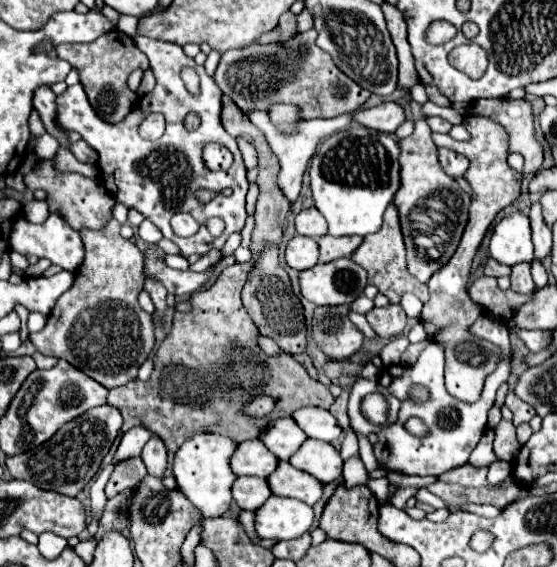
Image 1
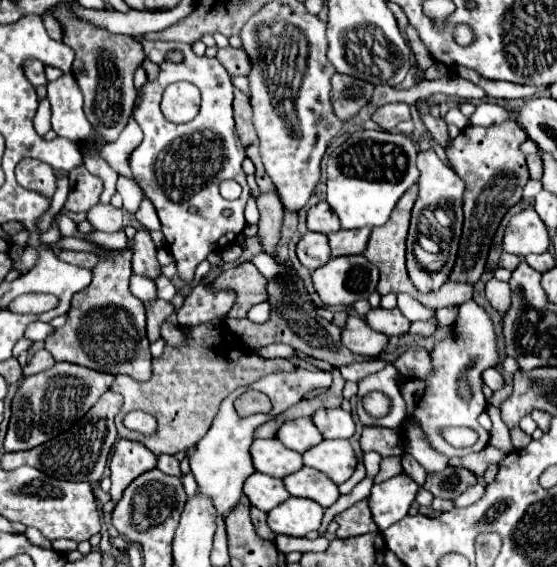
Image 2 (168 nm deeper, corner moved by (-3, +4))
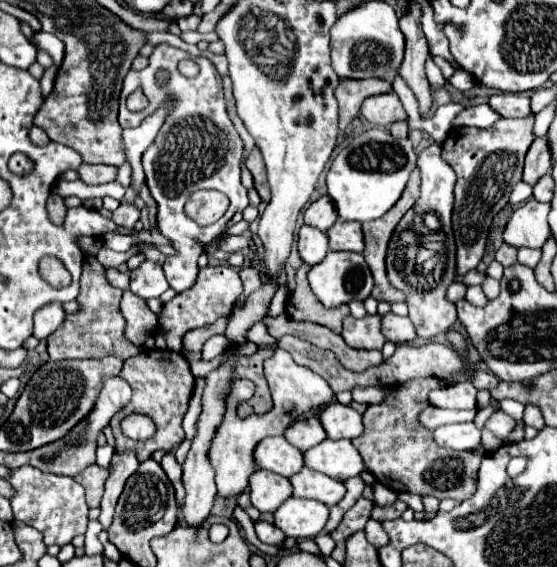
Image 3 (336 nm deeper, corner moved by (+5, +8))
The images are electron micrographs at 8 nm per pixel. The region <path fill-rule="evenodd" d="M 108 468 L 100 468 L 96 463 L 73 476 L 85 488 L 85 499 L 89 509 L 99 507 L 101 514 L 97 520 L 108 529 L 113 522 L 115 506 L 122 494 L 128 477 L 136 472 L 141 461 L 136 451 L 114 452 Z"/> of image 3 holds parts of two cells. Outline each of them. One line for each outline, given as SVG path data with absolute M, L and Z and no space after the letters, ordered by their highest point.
M136 451L114 452L112 462L109 465L109 476L105 481L105 489L99 504L101 514L97 520L103 527L108 529L113 522L115 506L120 494L122 494L128 477L136 472L141 461L137 460Z
M96 463L85 468L82 473L73 476L85 488L85 499L89 509L99 507L105 489L105 481L109 476L109 467L100 468Z

